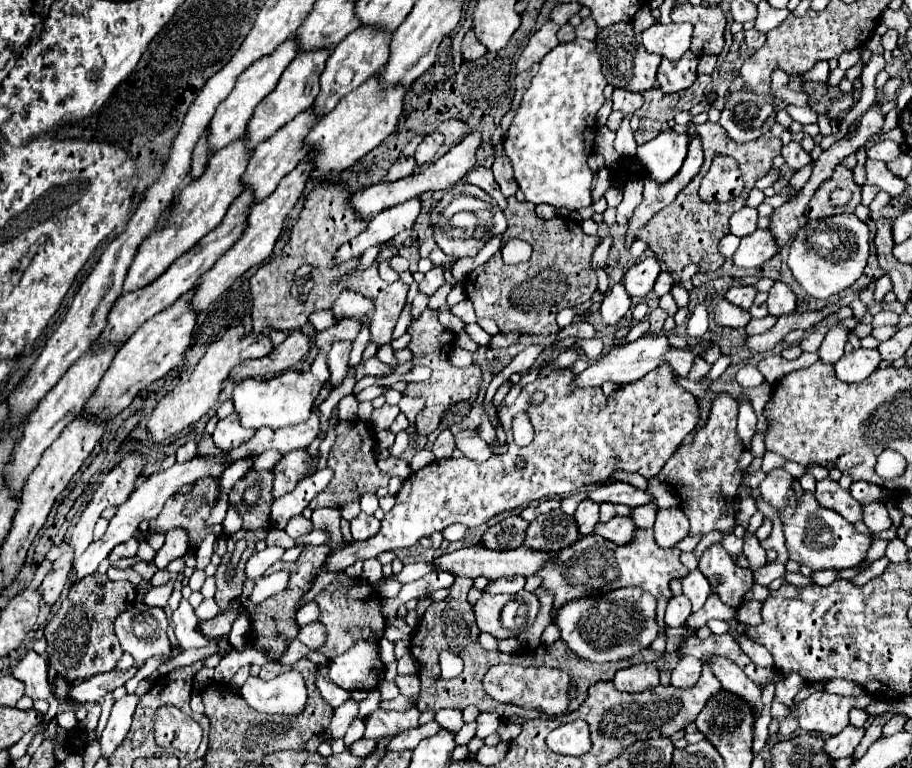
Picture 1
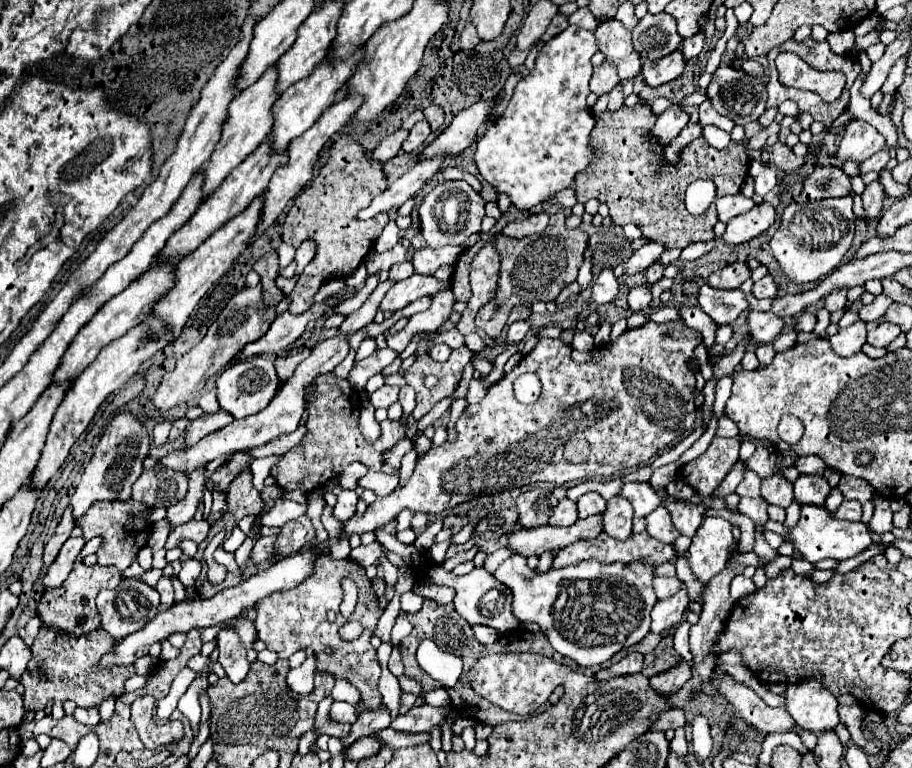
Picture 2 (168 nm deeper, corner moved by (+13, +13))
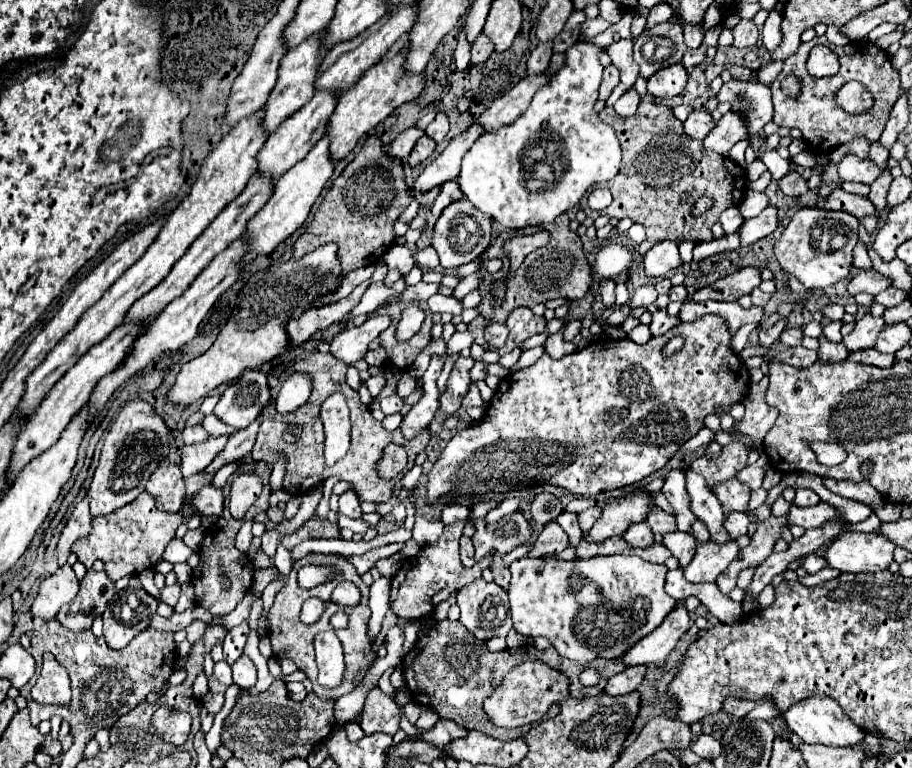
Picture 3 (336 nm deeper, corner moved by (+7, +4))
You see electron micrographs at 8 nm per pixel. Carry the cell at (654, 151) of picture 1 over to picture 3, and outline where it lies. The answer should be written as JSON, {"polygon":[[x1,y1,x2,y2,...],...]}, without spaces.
{"polygon":[[693,111,687,121,683,123,683,133,691,139,703,139,711,129,715,127,711,113,705,111]]}

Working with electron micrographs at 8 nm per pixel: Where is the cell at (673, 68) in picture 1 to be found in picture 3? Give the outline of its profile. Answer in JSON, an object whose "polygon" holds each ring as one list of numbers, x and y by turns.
{"polygon":[[679,63,675,67,665,67,663,71,657,71,647,81,647,91,655,99,671,99,679,95,687,85,687,71]]}

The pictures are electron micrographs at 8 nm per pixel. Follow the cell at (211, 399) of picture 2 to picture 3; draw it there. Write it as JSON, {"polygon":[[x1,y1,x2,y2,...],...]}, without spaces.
{"polygon":[[215,413,207,415,201,425,203,425,203,429,205,429,209,435,213,435,213,437,223,435,223,433,233,433,233,429,227,427,223,421,219,421,219,417,215,417]]}

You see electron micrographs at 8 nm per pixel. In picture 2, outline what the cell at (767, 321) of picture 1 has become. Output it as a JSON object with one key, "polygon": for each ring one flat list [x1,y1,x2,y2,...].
{"polygon":[[753,310,749,314,747,322,749,322,749,334,759,344,773,342,785,330,785,320,775,316,775,314,771,314,771,312,755,312]]}

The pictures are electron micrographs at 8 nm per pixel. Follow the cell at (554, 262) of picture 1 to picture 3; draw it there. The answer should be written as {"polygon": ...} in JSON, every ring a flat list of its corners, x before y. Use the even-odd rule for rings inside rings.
{"polygon":[[559,215,559,219,555,219,555,223,551,223,551,241,545,247,529,253,525,257,525,261,521,263,521,267,515,271,515,275,509,275,510,263,502,247,504,242,511,237,509,233,502,234,492,245,487,247,485,255,475,259,477,265,481,265,483,261,493,258,499,258,503,263,502,269,493,274,480,270,479,273,482,278,477,287,482,295,482,301,477,305,477,309,487,319,485,341,495,349,503,349,503,345,507,341,505,321,507,321,507,315,511,315,511,311,515,307,535,307,539,303,547,303,547,301,557,299,557,297,565,297,569,301,579,301,579,299,585,297,585,293,591,287,591,267,589,267,589,263,585,259,583,243,581,243,579,235,569,229,569,215],[504,278,508,279,507,299,505,299,503,307,494,308,491,298,491,286,498,279]]}

